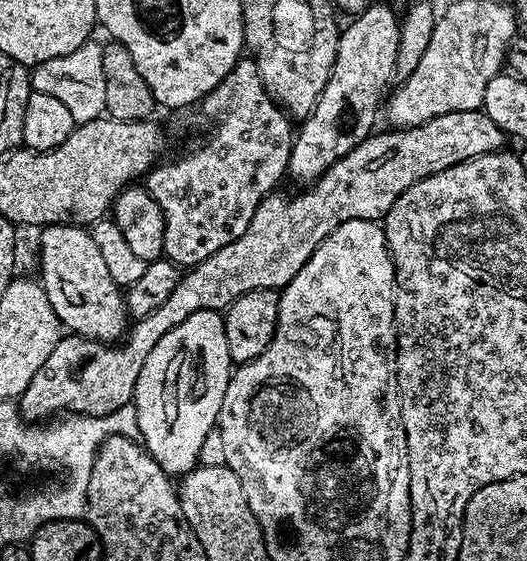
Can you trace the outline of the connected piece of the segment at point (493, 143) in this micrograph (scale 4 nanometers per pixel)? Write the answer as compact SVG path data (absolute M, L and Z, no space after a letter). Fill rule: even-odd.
M479 108L476 110L465 110L464 112L448 112L444 116L436 116L419 126L407 126L405 128L386 128L386 131L375 132L363 140L352 152L345 154L336 164L325 170L318 181L307 185L303 194L295 198L289 198L286 194L272 192L266 198L260 200L248 228L244 228L244 236L232 240L232 244L224 244L220 252L212 252L208 260L189 267L179 277L176 288L161 299L162 303L155 308L151 314L146 314L138 323L129 327L121 344L107 344L98 342L95 338L83 338L80 334L67 333L52 348L52 356L44 360L44 365L36 376L24 388L20 399L20 409L25 421L42 424L45 418L53 419L55 416L85 416L87 418L99 418L105 414L116 412L122 406L131 405L136 388L136 380L140 376L140 368L144 368L144 360L148 360L148 352L160 344L160 340L176 324L184 324L188 316L192 316L201 310L225 311L226 307L232 305L244 292L256 292L257 290L277 290L287 286L308 264L312 252L320 243L332 233L340 224L348 220L368 220L378 222L385 219L386 213L396 204L396 200L412 184L432 176L436 172L444 172L444 168L452 168L464 160L472 160L481 154L491 154L503 149L507 145L508 135L486 115L486 111Z

